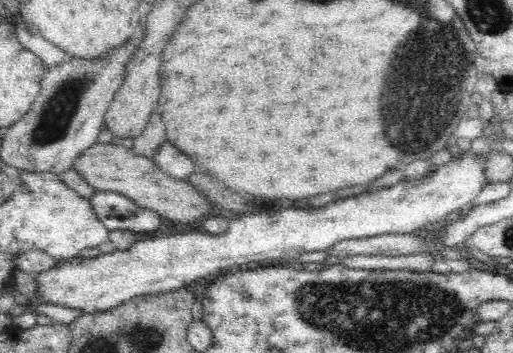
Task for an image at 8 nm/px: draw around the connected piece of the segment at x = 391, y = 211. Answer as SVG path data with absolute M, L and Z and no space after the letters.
M490 147L490 149L486 150L486 152L479 152L478 154L465 151L459 157L452 157L450 162L446 162L446 164L443 165L438 165L438 167L436 167L433 171L430 171L420 178L407 176L404 181L398 182L397 184L394 184L394 186L390 186L390 188L382 188L382 190L376 190L369 193L359 193L355 196L353 195L344 199L338 199L332 203L326 204L326 206L307 207L303 205L297 205L291 206L290 208L284 208L284 210L282 208L275 208L272 213L262 212L260 214L252 214L252 216L240 216L240 218L236 218L236 220L230 221L228 231L220 235L209 234L199 229L198 227L195 227L194 230L188 232L187 234L172 234L172 236L164 236L164 238L150 238L149 240L140 240L140 242L136 242L128 249L123 249L120 251L116 249L111 254L100 253L98 256L96 256L96 258L75 257L72 259L57 261L57 265L53 269L35 275L36 282L38 282L39 286L38 292L41 298L40 302L56 304L72 309L79 309L80 311L84 311L84 313L87 314L95 314L96 312L106 311L110 308L115 308L116 306L125 304L127 300L136 298L137 296L167 293L182 288L186 285L190 285L191 282L195 283L200 278L206 278L208 275L216 274L217 272L218 274L222 274L232 271L232 266L246 266L246 264L252 264L252 262L264 262L264 260L272 262L272 260L288 260L288 258L296 259L298 258L298 254L326 251L328 248L334 246L334 244L347 239L382 236L382 234L410 234L413 232L422 231L423 228L426 228L426 226L439 222L441 219L446 218L447 215L454 212L459 212L463 206L466 206L468 203L472 203L475 198L480 195L480 192L483 190L484 186L488 184L488 179L486 179L485 156L492 149L494 148Z

